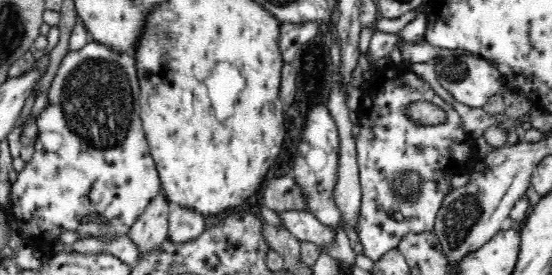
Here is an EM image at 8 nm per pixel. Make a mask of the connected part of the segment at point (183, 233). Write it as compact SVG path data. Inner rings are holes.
M170 203L169 237L176 243L197 239L206 226L206 218L199 211L177 203Z

